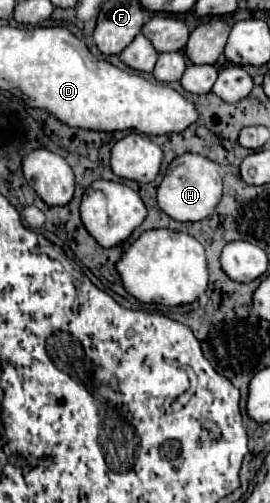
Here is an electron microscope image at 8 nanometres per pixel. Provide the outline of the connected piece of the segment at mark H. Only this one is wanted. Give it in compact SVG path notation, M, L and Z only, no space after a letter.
M181 154L171 164L157 188L159 208L179 222L195 222L207 218L221 200L221 174L219 166L199 154Z

